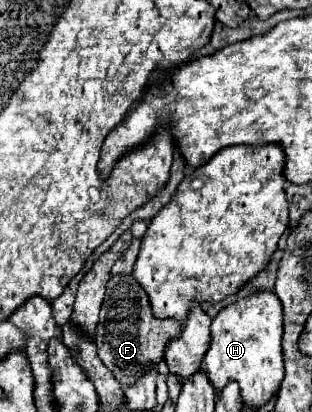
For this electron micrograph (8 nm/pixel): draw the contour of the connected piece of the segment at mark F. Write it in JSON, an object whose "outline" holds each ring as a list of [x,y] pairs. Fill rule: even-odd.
{"outline":[[[134,275],[110,277],[94,341],[102,363],[116,375],[124,389],[148,369],[148,363],[158,363],[164,357],[164,343],[168,343],[176,331],[180,331],[180,321],[172,317],[158,319],[152,315],[150,299]]]}

